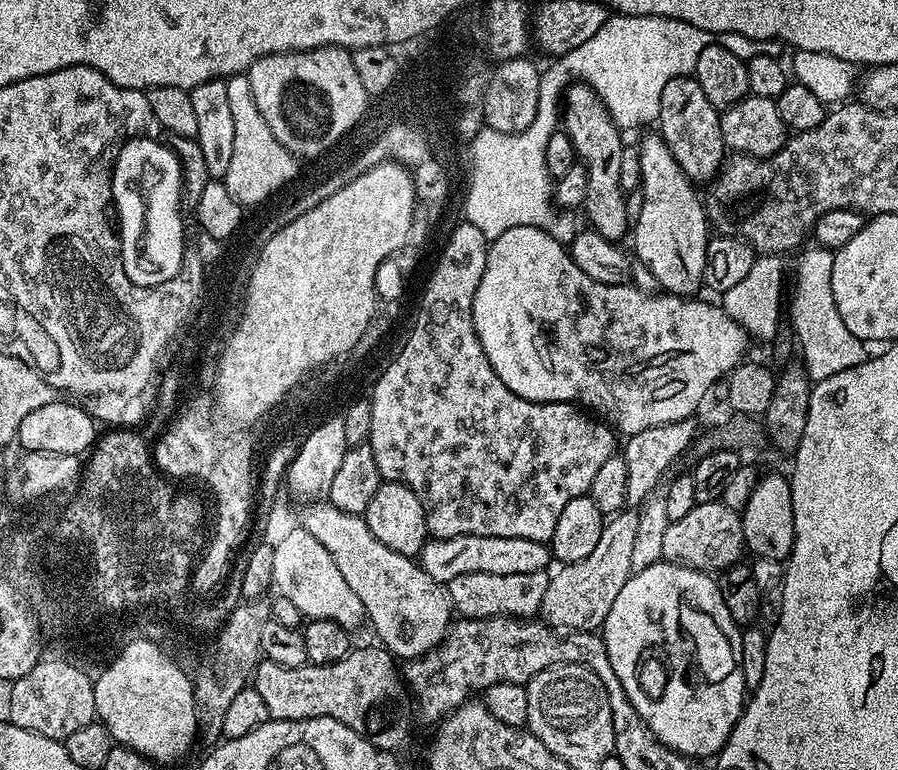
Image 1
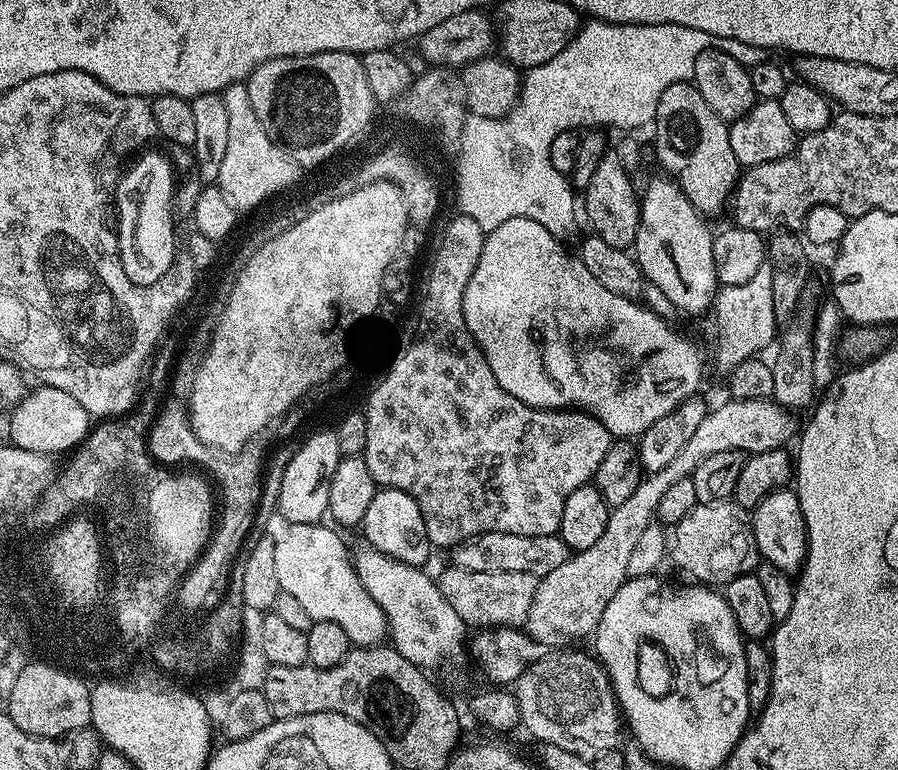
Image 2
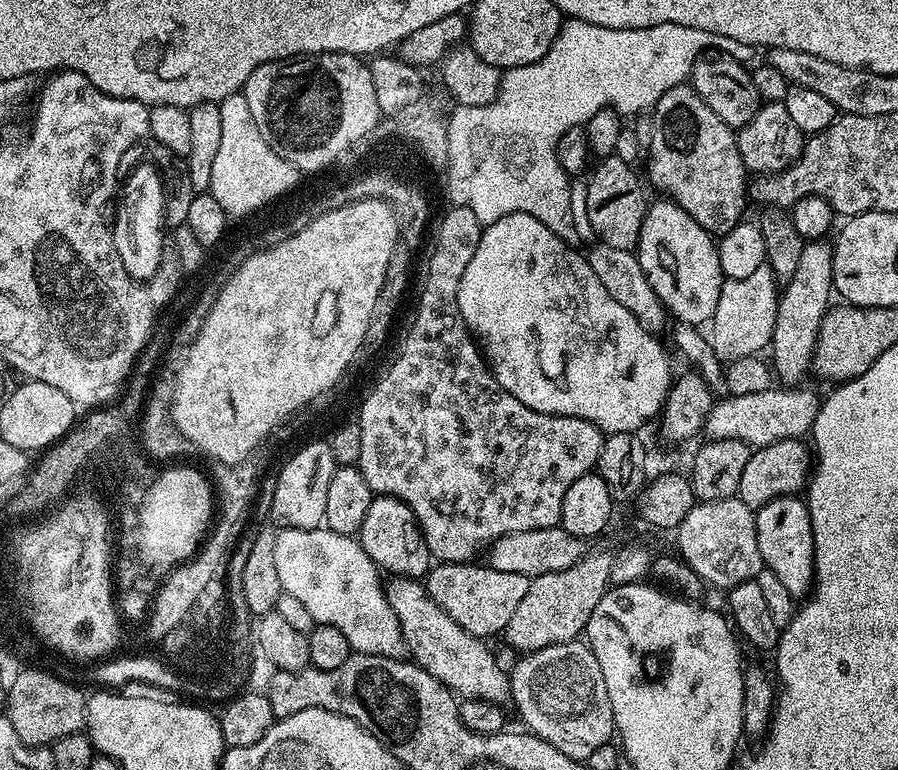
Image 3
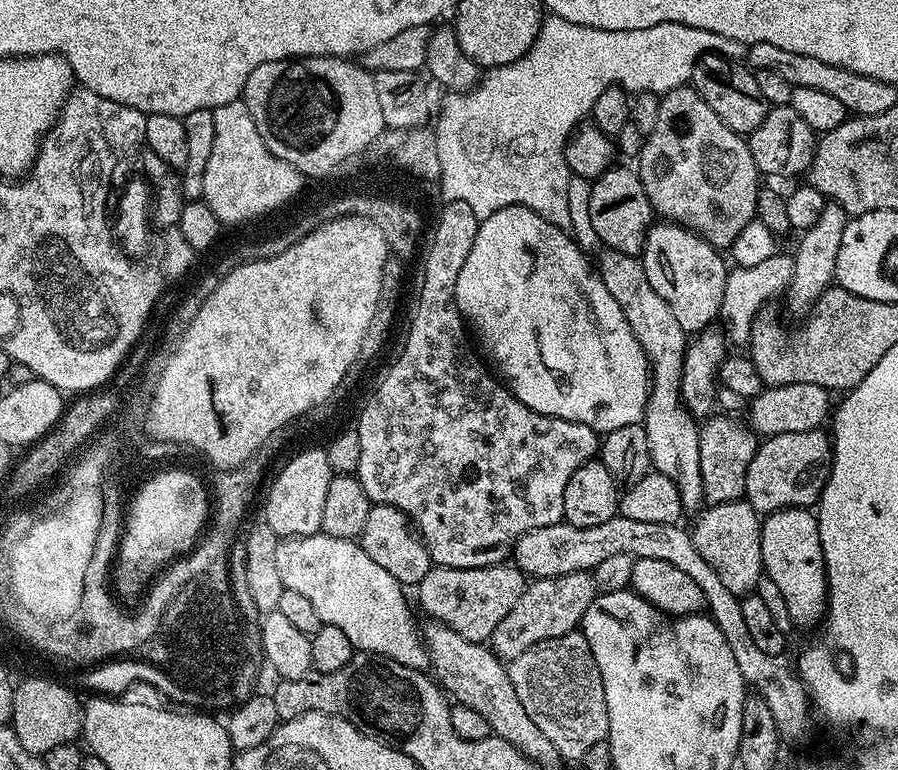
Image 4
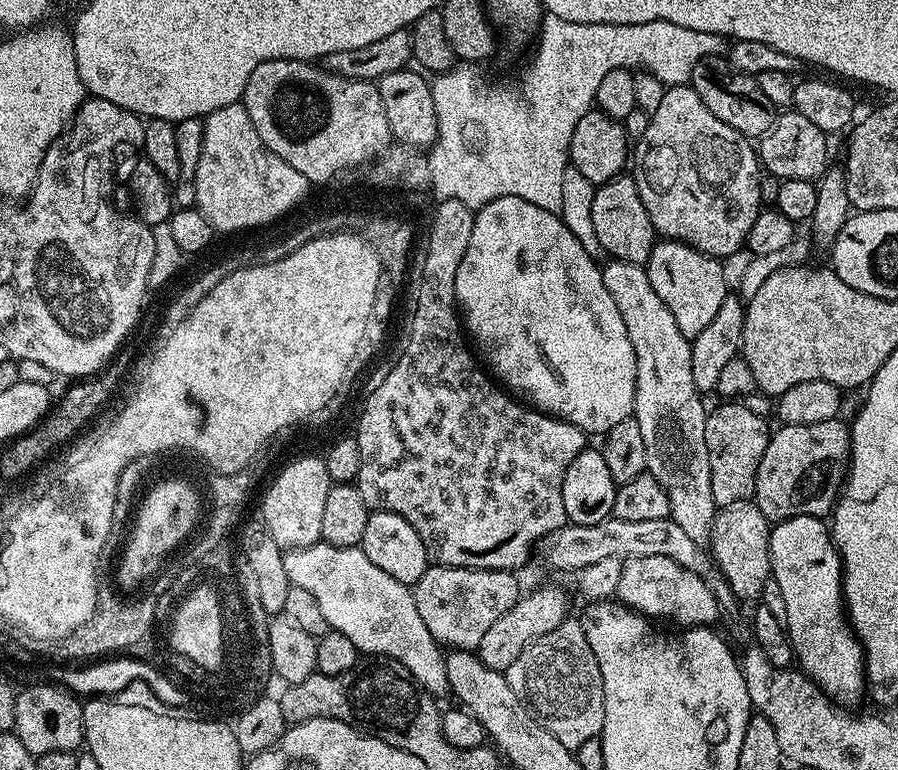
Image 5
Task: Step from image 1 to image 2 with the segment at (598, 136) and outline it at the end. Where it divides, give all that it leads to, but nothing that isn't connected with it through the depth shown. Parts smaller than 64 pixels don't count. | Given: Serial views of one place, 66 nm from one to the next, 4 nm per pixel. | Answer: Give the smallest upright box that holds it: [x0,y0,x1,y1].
[582,150,640,249]

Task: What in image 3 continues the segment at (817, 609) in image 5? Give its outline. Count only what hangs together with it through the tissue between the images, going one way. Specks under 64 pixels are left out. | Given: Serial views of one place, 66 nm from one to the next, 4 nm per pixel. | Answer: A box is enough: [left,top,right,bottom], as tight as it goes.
[755,495,814,597]

